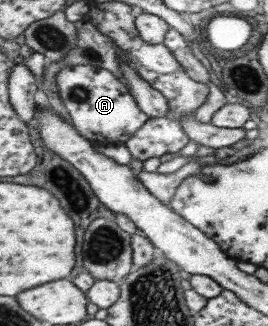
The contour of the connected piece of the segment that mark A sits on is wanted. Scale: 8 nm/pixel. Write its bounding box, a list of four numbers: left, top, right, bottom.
[55,64,148,146]

